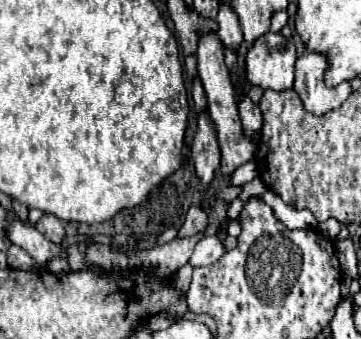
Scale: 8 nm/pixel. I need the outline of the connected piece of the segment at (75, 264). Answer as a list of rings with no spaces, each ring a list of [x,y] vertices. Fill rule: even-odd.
[[[75,243],[70,245],[68,249],[67,259],[70,265],[70,271],[84,270],[86,268],[84,265],[84,257],[77,248],[78,244]]]

